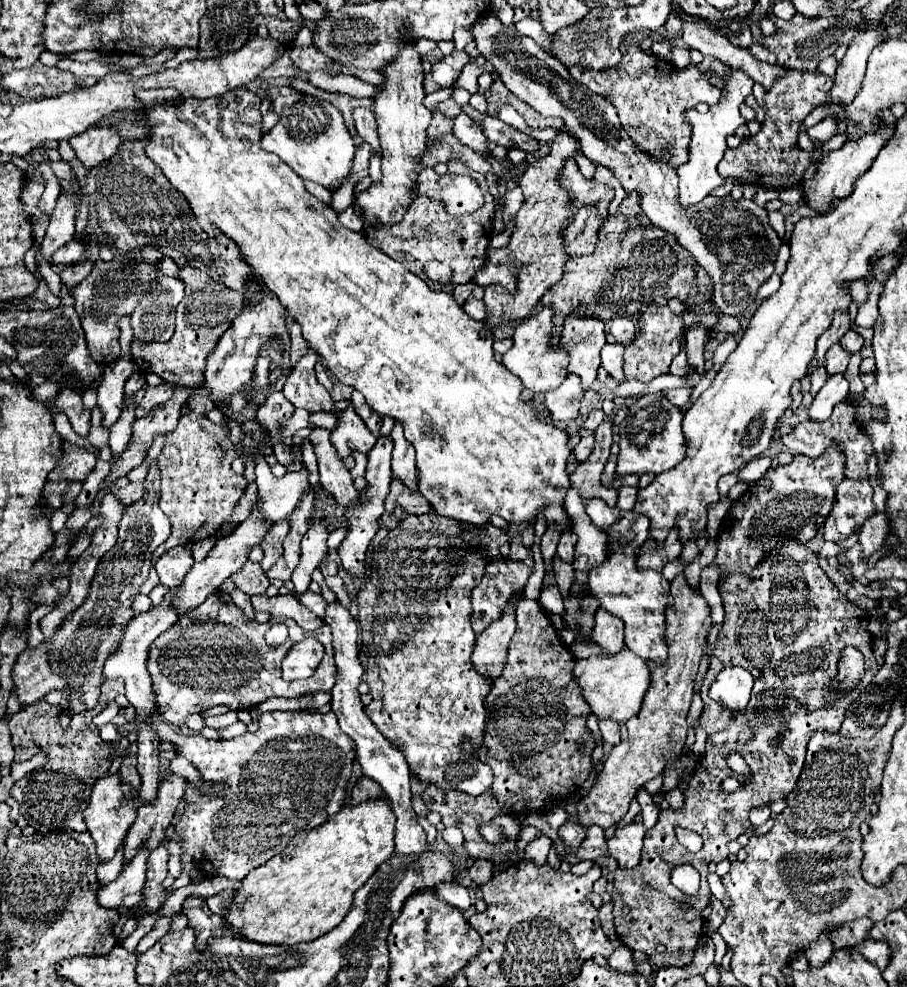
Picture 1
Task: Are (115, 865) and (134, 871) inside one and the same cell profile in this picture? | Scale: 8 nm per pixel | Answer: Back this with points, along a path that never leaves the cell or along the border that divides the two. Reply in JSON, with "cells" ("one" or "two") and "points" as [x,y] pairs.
{"cells":"two","points":[[99,888],[105,887],[108,883],[116,880],[125,864]]}

